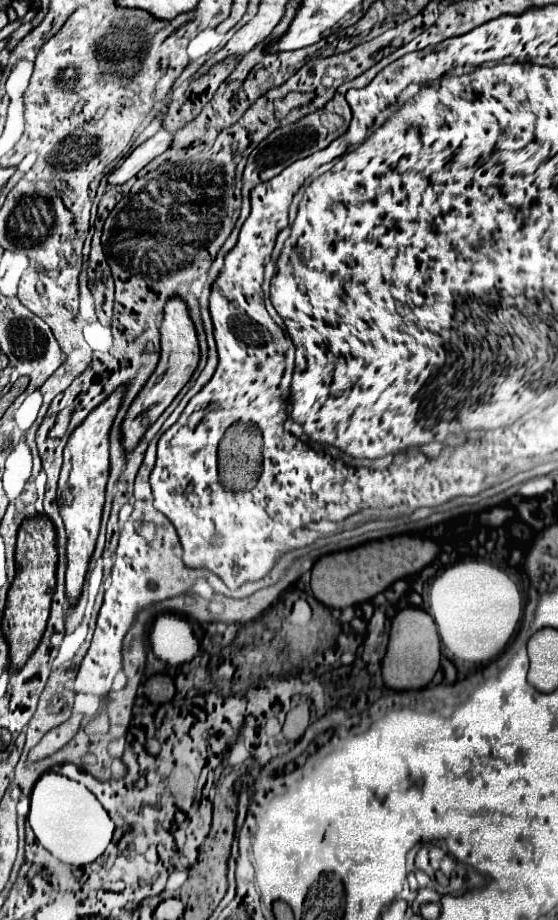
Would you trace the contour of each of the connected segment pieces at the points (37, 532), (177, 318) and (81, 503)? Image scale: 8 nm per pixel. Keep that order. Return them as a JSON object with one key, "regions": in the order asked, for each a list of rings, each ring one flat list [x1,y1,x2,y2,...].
{"regions":[[[46,516,26,518,18,530,16,578,8,590,8,602,2,620,4,636,10,644,10,664,16,668,20,668,30,658,34,648,40,644,46,620,50,616,52,594,56,588,56,564,58,564,58,548,56,548,56,528,52,520,48,520]],[[172,296,164,308,164,320,160,324,160,334,162,334,162,354,160,354,160,362,154,370,154,376,150,376,150,380,144,384,144,388,140,390,140,394,136,396,134,404,130,406,124,424,122,424,122,442,124,448,128,452,134,450,134,446,138,444,138,440,142,438,142,434,146,432,144,426,144,418,152,424,156,422,156,418,170,406,170,402,176,398,176,394,184,388,184,384,192,378,198,362,200,362,200,344,198,344,198,336,196,336,196,328,194,322,190,318,188,306,180,296]],[[126,384,116,388,104,402,100,402,86,420,74,428,70,434,66,448,64,448,64,466,58,480,58,508,66,524,68,532,68,570,66,570,66,596,68,602,74,604,80,596,84,576,88,572,88,562,94,552,98,528,100,528,100,516,106,496,106,482,110,476,110,428,114,422,114,416,124,400]]]}

